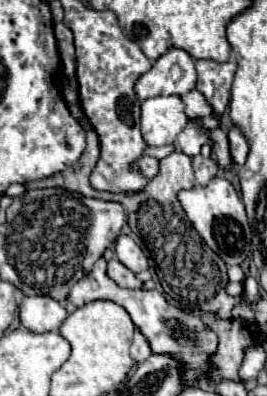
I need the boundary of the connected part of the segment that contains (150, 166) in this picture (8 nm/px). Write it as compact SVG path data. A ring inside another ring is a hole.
M143 156L137 166L139 166L139 170L145 172L145 176L147 176L149 180L155 178L155 174L159 172L159 160L153 158L153 156Z

